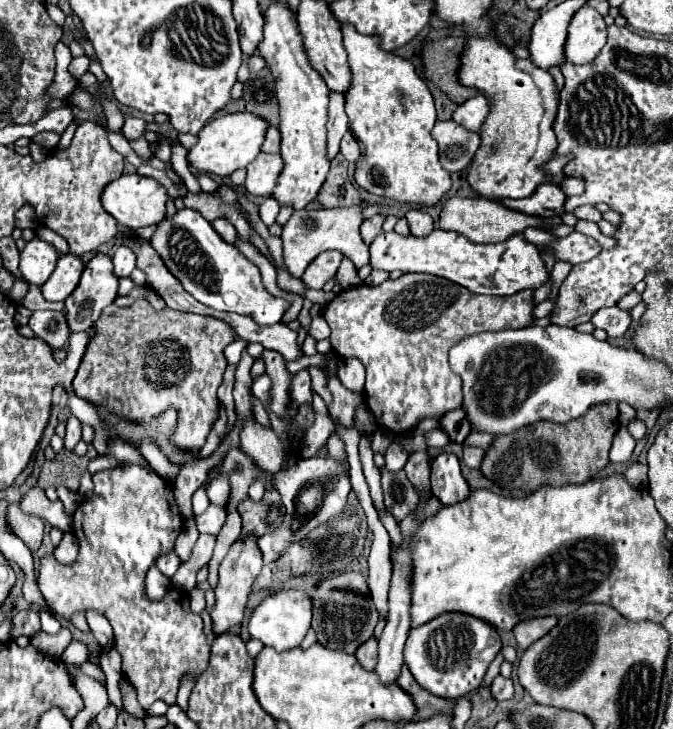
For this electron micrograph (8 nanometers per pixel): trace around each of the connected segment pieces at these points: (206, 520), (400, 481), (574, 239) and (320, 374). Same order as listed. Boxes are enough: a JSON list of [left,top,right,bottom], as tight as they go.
[[195,505,225,535],[381,469,419,521],[549,231,601,265],[308,367,333,406]]

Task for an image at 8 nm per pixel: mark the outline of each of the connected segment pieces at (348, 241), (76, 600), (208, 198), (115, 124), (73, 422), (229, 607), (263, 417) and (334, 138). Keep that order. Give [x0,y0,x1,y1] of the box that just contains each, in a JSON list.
[[281,203,369,277],[39,463,209,709],[183,185,253,241],[103,103,123,131],[65,415,83,449],[211,535,263,635],[253,401,271,427],[327,93,349,159]]

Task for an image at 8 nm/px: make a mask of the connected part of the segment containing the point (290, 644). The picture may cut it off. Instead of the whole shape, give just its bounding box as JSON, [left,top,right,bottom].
[249,589,313,651]

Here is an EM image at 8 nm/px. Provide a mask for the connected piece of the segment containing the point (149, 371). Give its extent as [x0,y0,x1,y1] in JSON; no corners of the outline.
[73,301,237,449]

